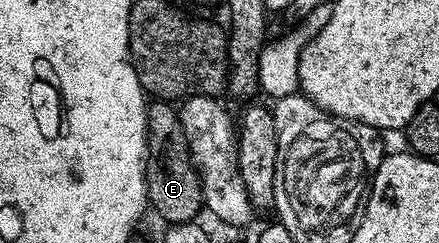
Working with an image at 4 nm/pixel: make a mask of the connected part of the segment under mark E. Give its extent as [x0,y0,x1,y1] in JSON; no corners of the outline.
[147,101,203,225]

